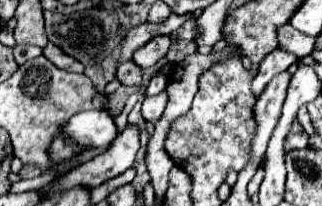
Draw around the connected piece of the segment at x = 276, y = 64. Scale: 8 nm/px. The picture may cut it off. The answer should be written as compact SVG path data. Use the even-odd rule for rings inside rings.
M282 48L272 50L272 52L262 60L260 70L258 70L258 76L252 80L252 90L260 96L262 90L264 90L264 86L270 82L270 78L274 78L276 74L288 70L296 60L298 60L298 56L292 54L292 52L286 52L286 50L282 50Z

